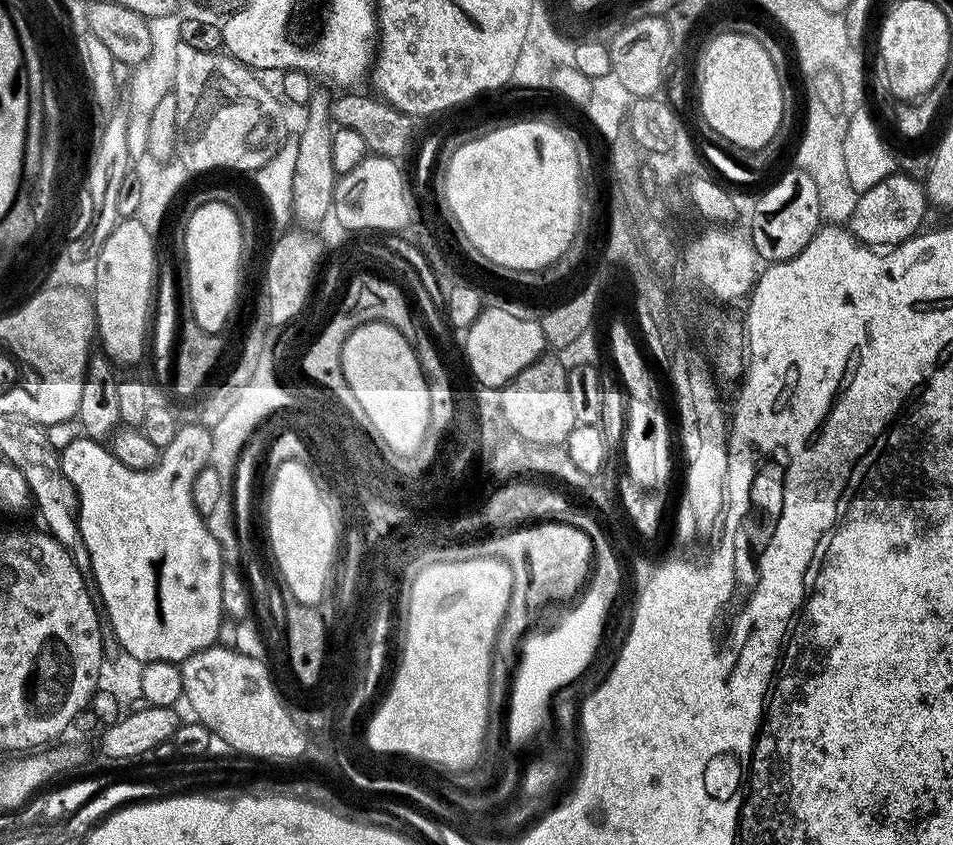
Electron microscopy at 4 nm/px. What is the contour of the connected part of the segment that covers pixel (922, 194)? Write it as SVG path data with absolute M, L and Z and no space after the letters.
M893 174L878 182L878 186L870 186L870 190L857 195L847 227L862 244L895 246L912 239L921 231L920 223L924 220L924 211L927 208L930 208L930 201L925 185L909 176Z

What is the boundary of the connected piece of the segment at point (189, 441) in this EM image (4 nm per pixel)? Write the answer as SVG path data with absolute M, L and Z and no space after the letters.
M193 422L193 424L181 423L174 434L174 442L170 442L170 446L163 448L160 460L152 469L130 469L130 467L124 466L103 443L87 438L79 438L60 452L62 474L66 474L66 478L70 478L70 482L80 499L80 529L82 530L82 538L86 542L86 550L90 550L90 562L92 563L90 575L96 580L97 588L100 591L99 603L106 613L107 623L110 625L113 634L115 634L121 649L127 655L133 656L134 659L138 659L141 662L150 660L183 662L196 652L200 652L204 648L213 647L217 643L222 617L224 616L222 576L226 563L223 554L220 552L218 542L214 540L210 530L207 529L205 517L201 516L194 506L194 498L192 497L194 478L198 478L198 474L204 468L209 467L210 458L211 431L204 428L199 422Z

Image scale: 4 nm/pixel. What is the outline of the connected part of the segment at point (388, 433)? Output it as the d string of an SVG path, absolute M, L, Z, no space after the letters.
M369 322L346 338L340 361L354 398L370 418L371 431L380 434L399 457L414 456L430 426L430 390L413 341L401 329Z

